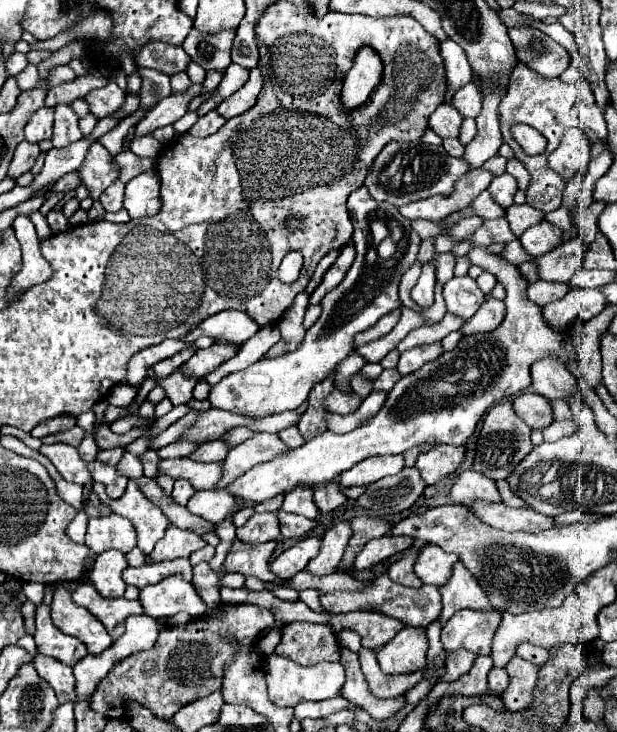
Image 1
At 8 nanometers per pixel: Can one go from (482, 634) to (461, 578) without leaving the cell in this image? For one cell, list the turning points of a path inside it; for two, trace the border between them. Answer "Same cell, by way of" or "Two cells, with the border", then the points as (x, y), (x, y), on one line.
Two cells, with the border (442, 626), (445, 626), (448, 623), (448, 620), (452, 618), (454, 614), (457, 614), (459, 611), (468, 608), (477, 611), (488, 612), (493, 610)

